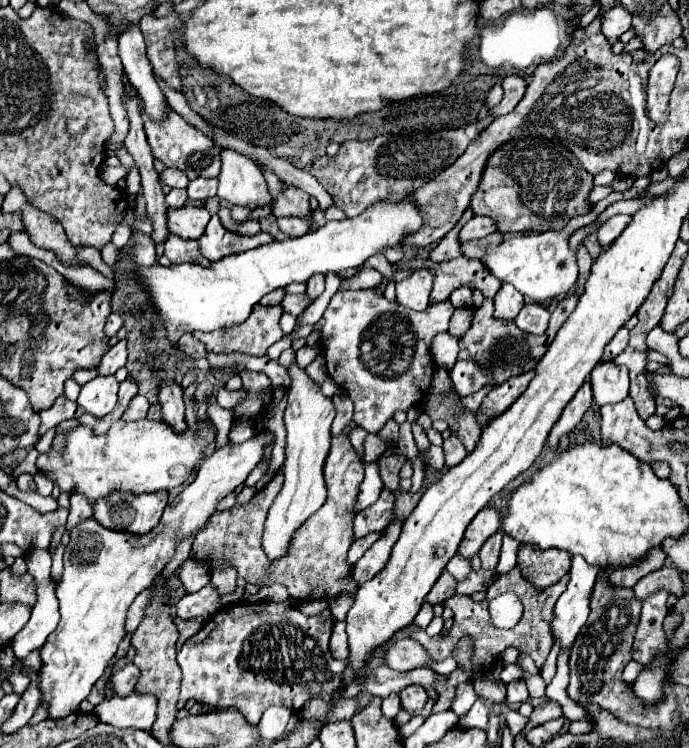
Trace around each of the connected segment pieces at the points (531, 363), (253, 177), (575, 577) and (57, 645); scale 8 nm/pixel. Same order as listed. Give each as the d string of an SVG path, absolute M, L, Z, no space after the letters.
M570 294L568 298L560 300L556 310L552 312L552 318L550 318L550 328L542 334L542 336L534 336L534 334L526 334L522 332L514 322L504 322L504 320L496 320L492 314L494 314L494 304L492 300L484 300L484 304L476 310L474 314L474 320L472 320L472 326L470 330L462 336L462 344L466 346L466 350L470 352L470 356L498 382L506 382L508 378L512 376L520 376L524 372L530 372L534 370L534 366L538 364L538 360L546 354L550 342L554 340L558 328L564 324L564 320L570 316L570 312L576 308L578 304L578 296L576 294Z
M222 150L222 172L218 180L218 196L236 206L250 208L254 212L272 204L264 174L252 160L236 150Z
M572 556L570 582L566 592L556 602L552 620L552 634L560 640L562 648L572 646L580 632L580 626L586 622L590 614L588 604L594 590L596 574L598 568L594 564L586 564L582 556Z
M260 432L242 444L218 448L202 462L196 472L196 480L166 506L158 526L144 536L102 528L94 518L72 528L70 542L64 552L64 572L56 586L60 622L40 648L42 668L38 672L38 686L42 692L42 704L48 704L50 720L70 716L80 708L80 702L88 698L92 686L116 654L124 636L126 612L134 598L152 586L154 578L172 560L180 540L202 530L214 514L216 504L244 484L254 466L264 458L266 446L272 442L274 434Z

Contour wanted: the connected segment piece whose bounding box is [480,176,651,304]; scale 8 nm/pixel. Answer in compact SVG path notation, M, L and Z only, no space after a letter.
M641 177L634 181L630 190L624 192L612 192L603 200L600 200L592 212L584 214L584 216L574 216L564 230L548 230L548 232L536 232L536 234L526 234L526 236L506 236L498 246L488 246L484 256L480 258L480 262L488 268L488 272L492 276L496 276L500 282L510 282L516 290L520 290L524 296L532 298L532 302L538 304L548 304L552 298L566 294L578 278L578 266L576 266L576 256L574 252L568 248L568 240L570 236L594 222L598 218L598 214L602 214L606 210L606 206L620 200L634 199L642 190L645 190L651 183L651 178Z

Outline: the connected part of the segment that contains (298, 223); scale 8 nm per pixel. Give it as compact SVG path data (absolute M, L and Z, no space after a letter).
M278 218L278 226L284 234L288 234L290 238L296 236L304 236L310 230L308 220L300 220L300 218Z

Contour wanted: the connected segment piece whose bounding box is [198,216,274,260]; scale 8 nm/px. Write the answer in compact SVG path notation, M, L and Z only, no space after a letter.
M212 216L208 222L208 228L206 228L204 236L198 240L198 244L200 244L200 252L208 260L220 260L230 254L238 254L238 252L246 252L246 250L262 246L262 244L270 244L272 240L274 238L266 232L260 232L256 236L232 234L220 224L218 216Z

